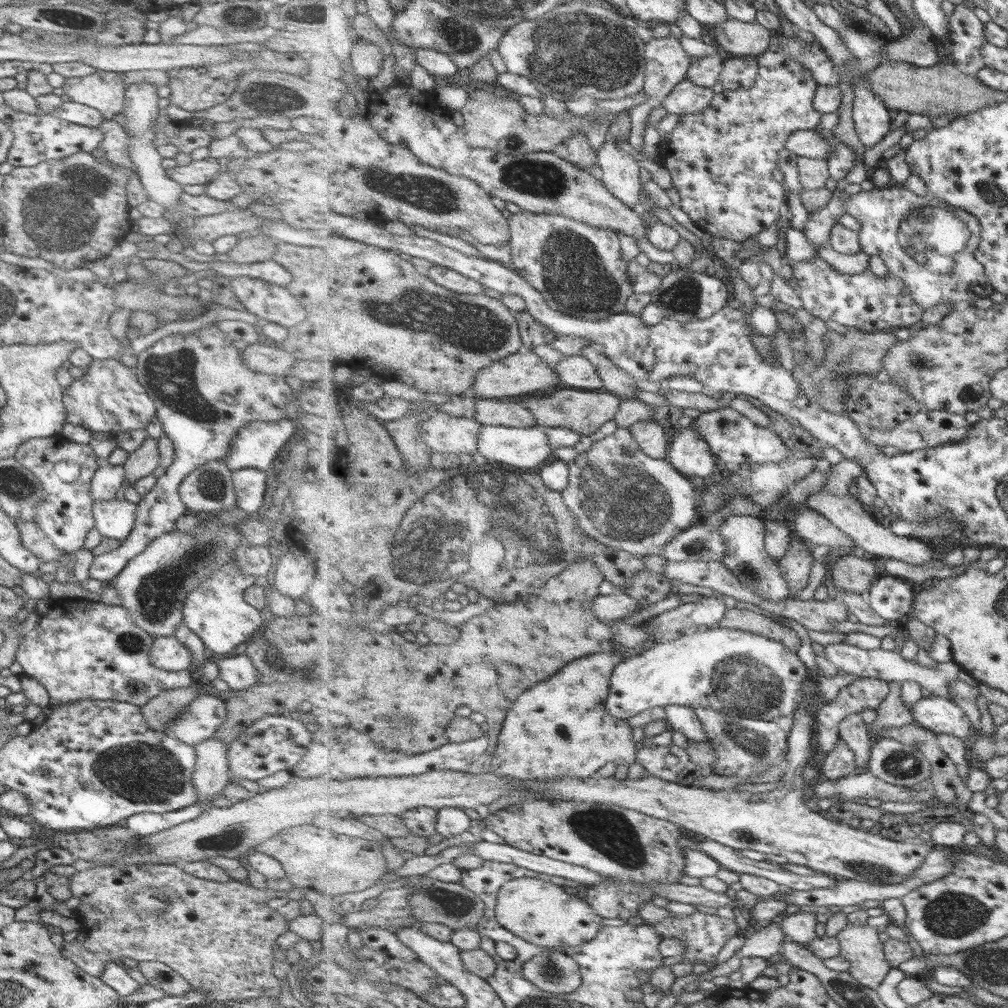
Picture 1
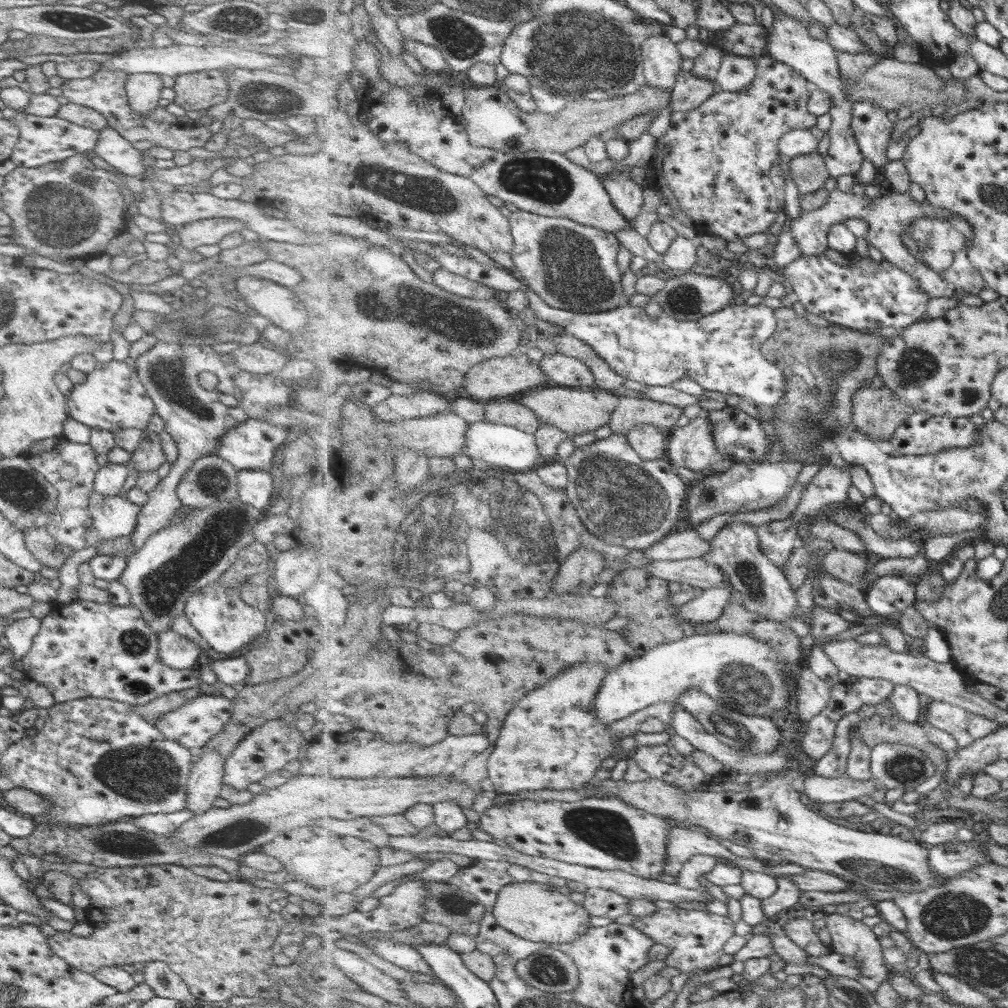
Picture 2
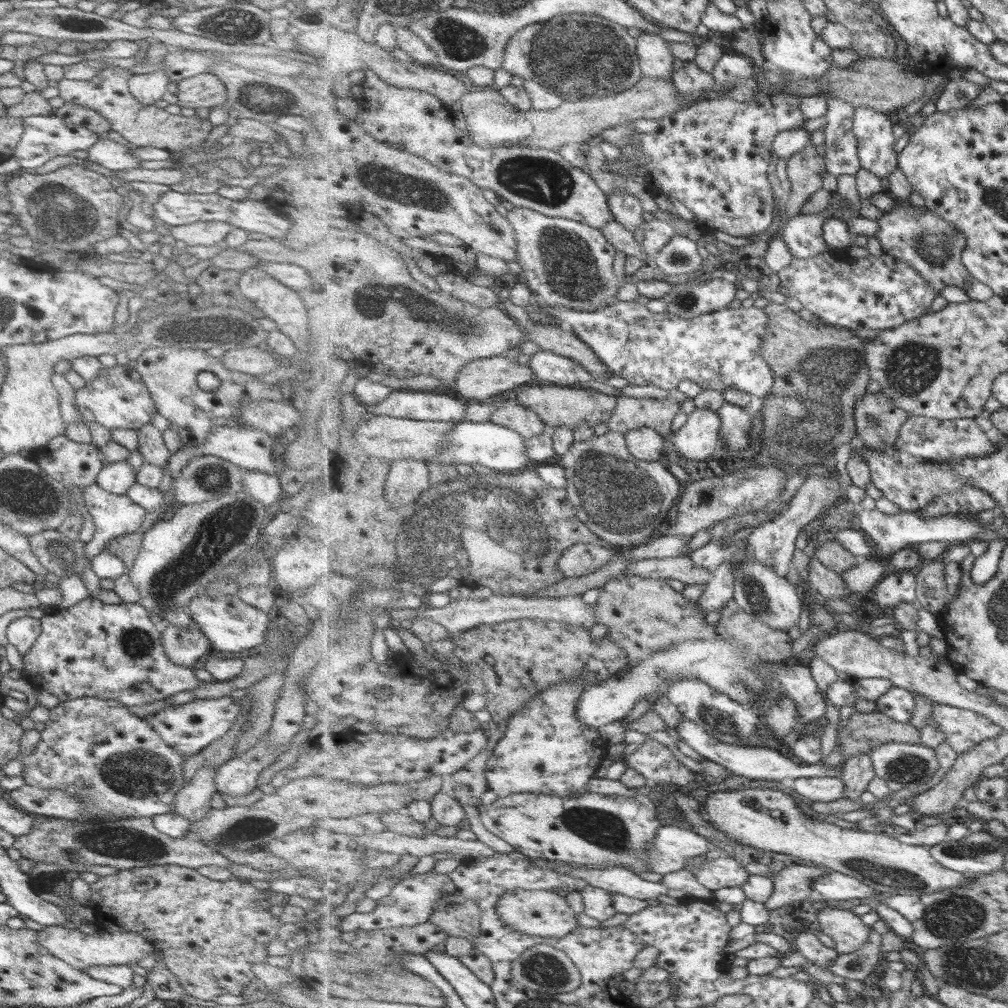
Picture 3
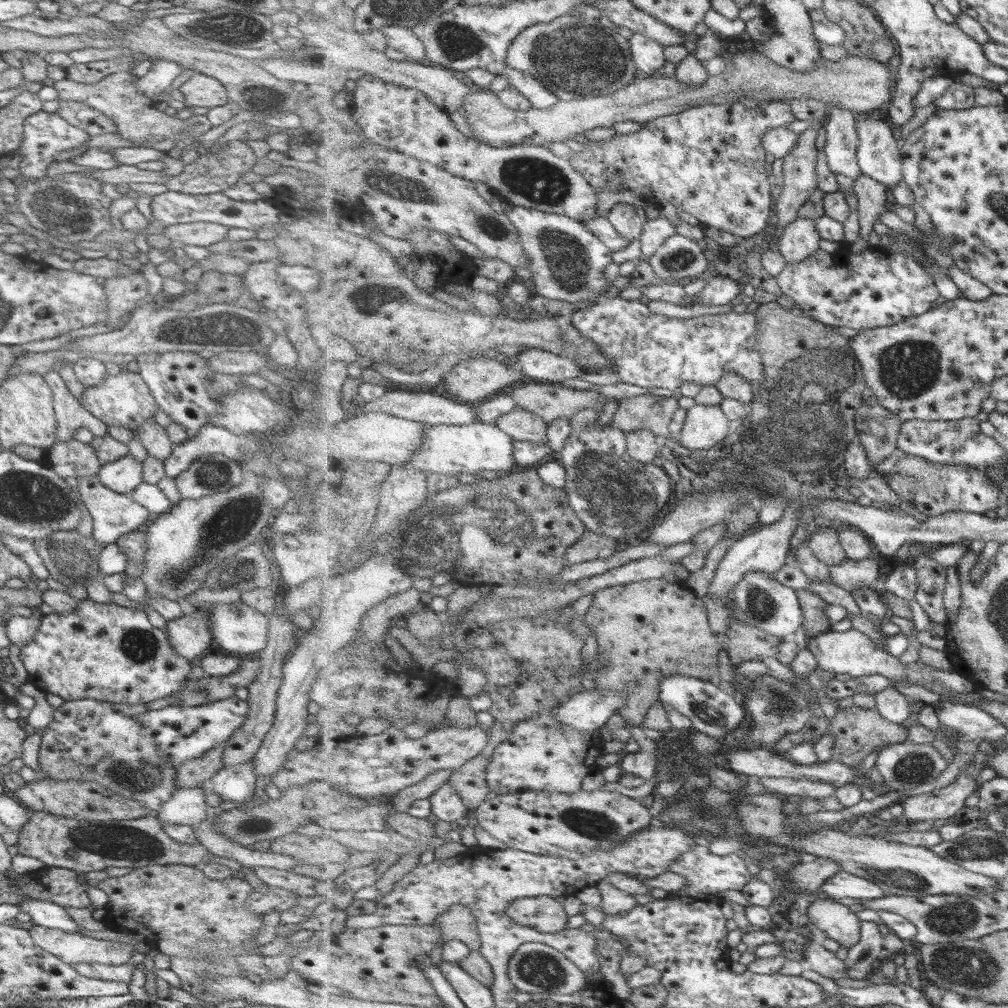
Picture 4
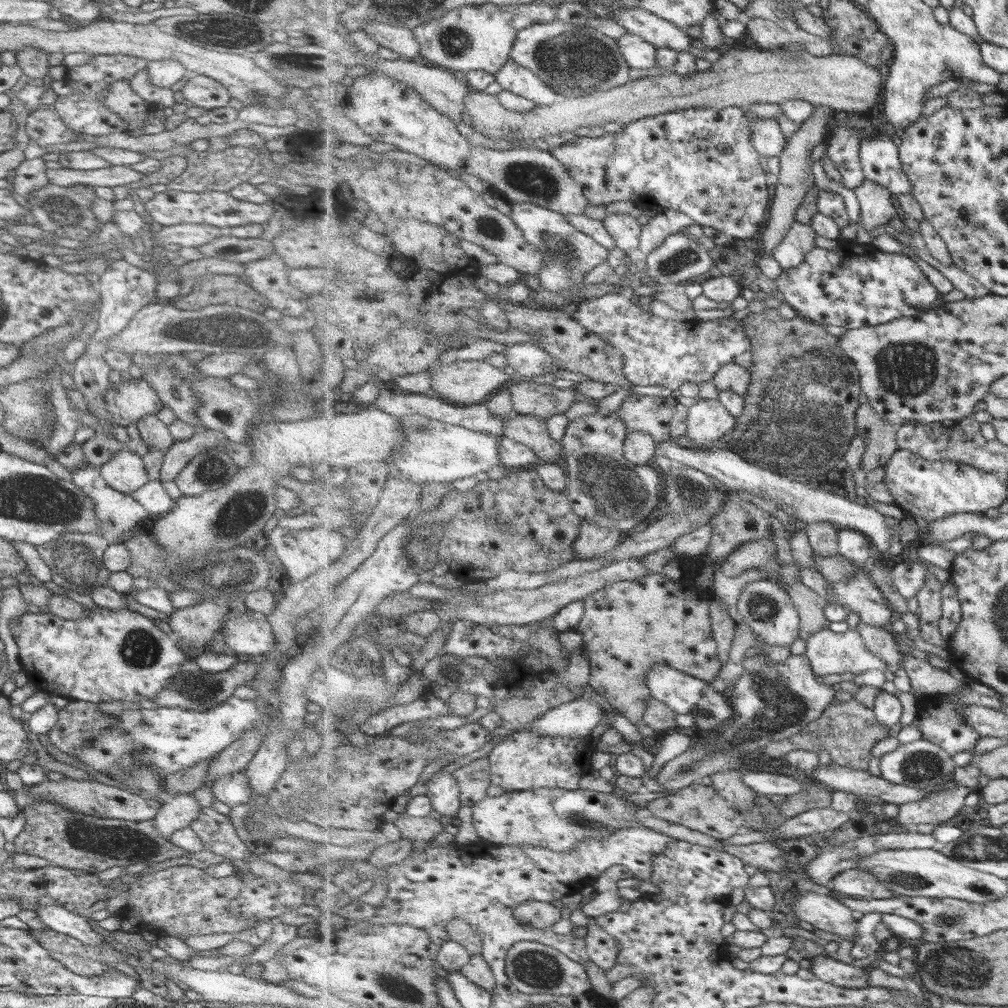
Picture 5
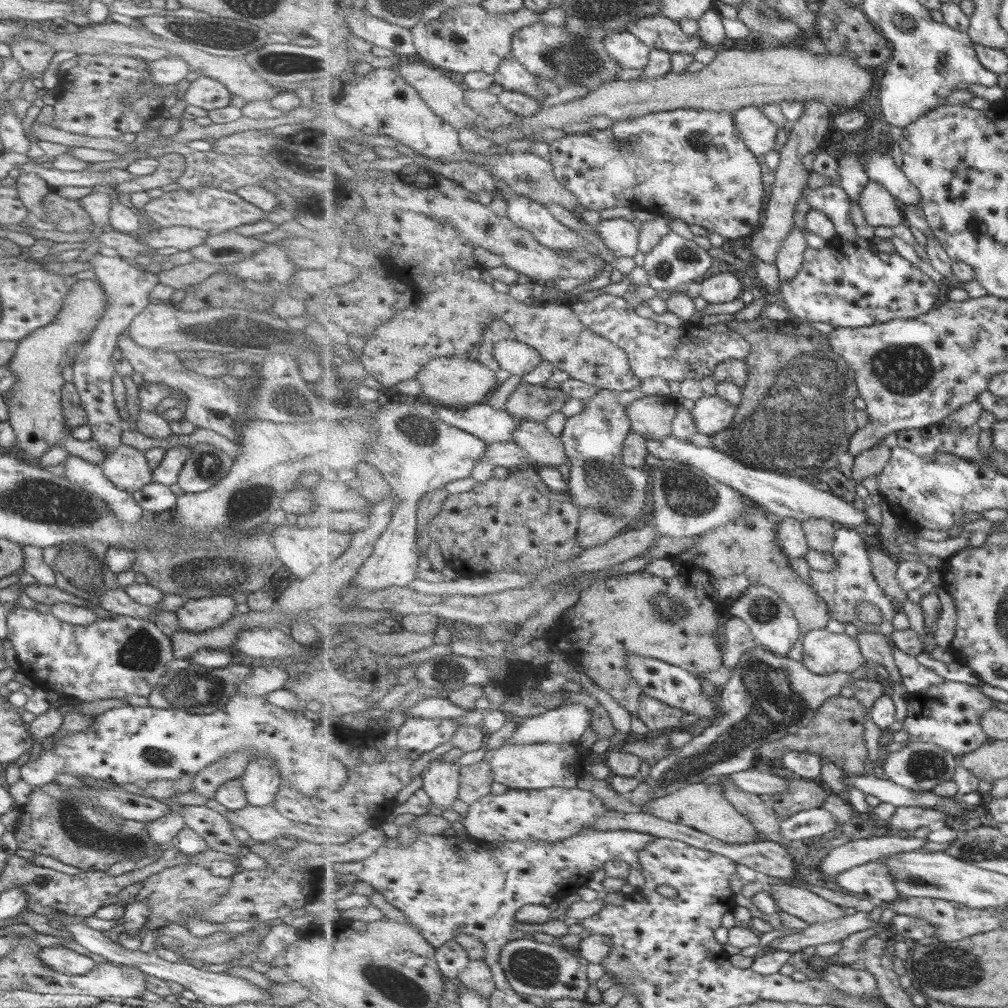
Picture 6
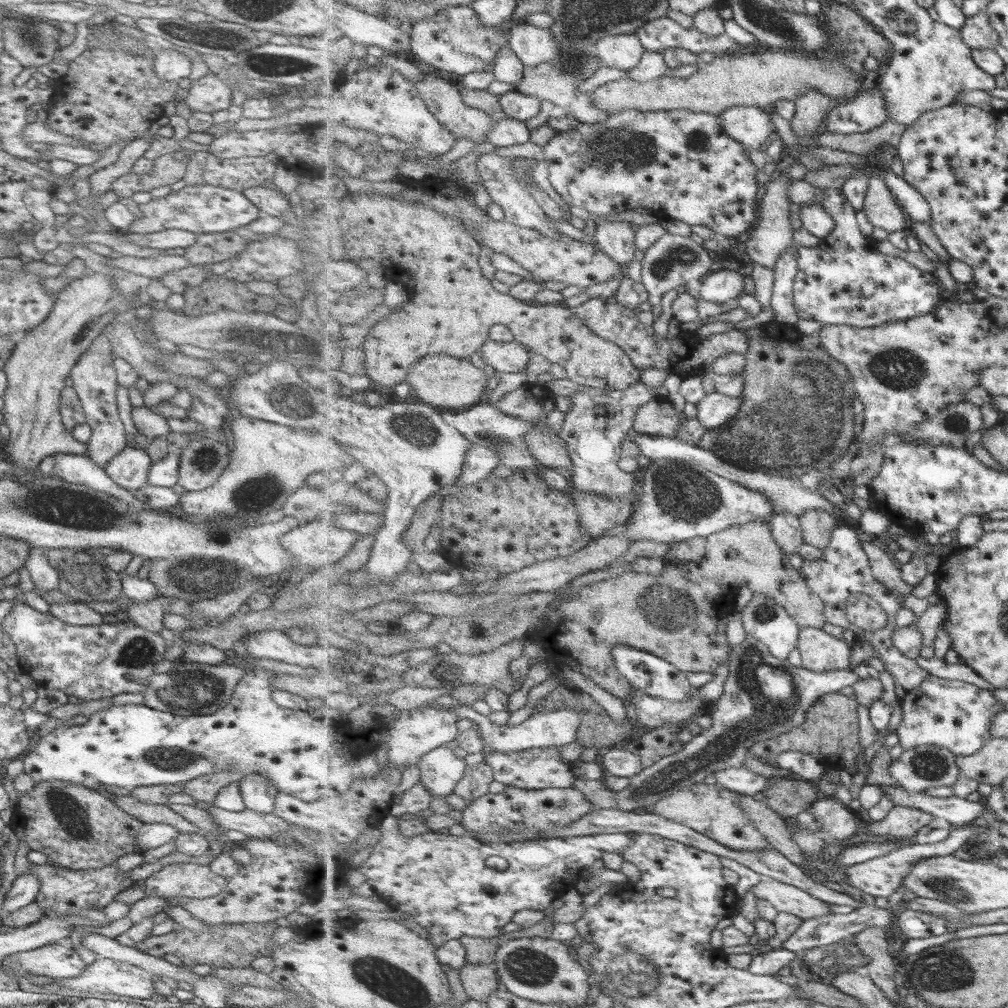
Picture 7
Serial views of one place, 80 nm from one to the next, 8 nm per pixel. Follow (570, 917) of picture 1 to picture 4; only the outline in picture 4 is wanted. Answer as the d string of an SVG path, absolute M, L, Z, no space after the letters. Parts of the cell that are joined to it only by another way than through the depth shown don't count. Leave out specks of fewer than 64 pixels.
M547 895L515 899L510 904L507 914L517 924L543 934L565 932L569 920L562 899Z

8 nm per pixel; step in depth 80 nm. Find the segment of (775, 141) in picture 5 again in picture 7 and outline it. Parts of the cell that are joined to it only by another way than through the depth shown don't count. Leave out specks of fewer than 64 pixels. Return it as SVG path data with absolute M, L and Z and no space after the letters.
M733 106L719 116L727 134L743 148L759 150L776 132L769 113L758 106Z

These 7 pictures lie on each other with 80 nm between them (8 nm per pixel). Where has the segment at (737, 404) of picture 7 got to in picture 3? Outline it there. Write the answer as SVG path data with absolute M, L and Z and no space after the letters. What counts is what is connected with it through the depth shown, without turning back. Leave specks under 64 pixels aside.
M695 407L671 441L682 458L701 462L721 448L720 428L721 418L716 410Z

